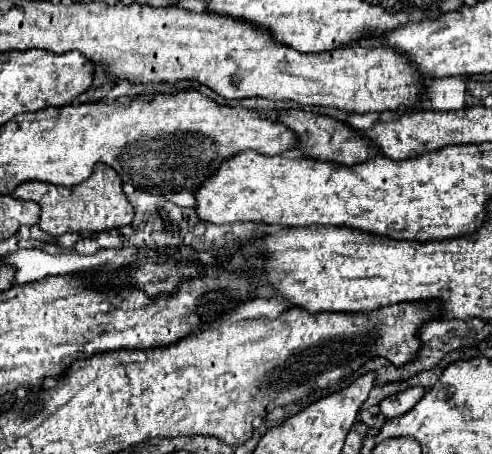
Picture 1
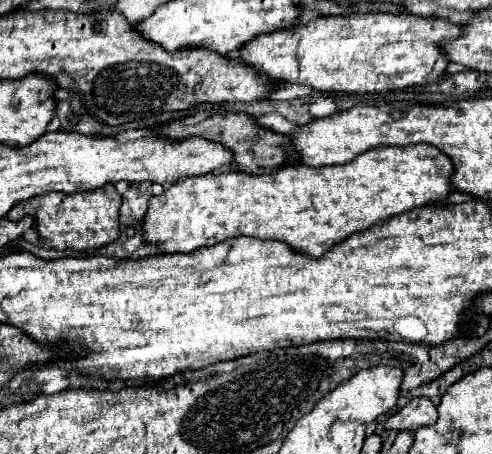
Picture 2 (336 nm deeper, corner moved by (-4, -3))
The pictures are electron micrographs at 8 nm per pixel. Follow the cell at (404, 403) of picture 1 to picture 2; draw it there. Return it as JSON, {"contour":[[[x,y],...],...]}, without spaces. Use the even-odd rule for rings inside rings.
{"contour":[[[414,398],[400,412],[392,414],[386,420],[388,430],[410,430],[414,432],[420,426],[428,426],[436,422],[436,406],[430,398]]]}

